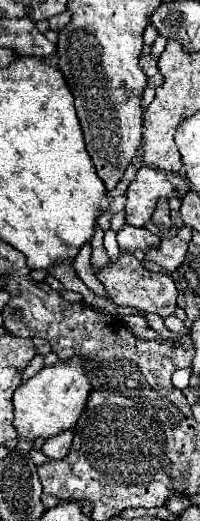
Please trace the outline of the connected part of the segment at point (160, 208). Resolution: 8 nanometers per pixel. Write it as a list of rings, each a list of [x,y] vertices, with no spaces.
[[[166,199],[158,201],[158,205],[156,205],[156,211],[154,211],[154,215],[152,215],[152,221],[154,221],[156,225],[164,225],[164,227],[170,227],[170,225],[172,225],[170,207],[168,207],[168,201],[166,201]]]

